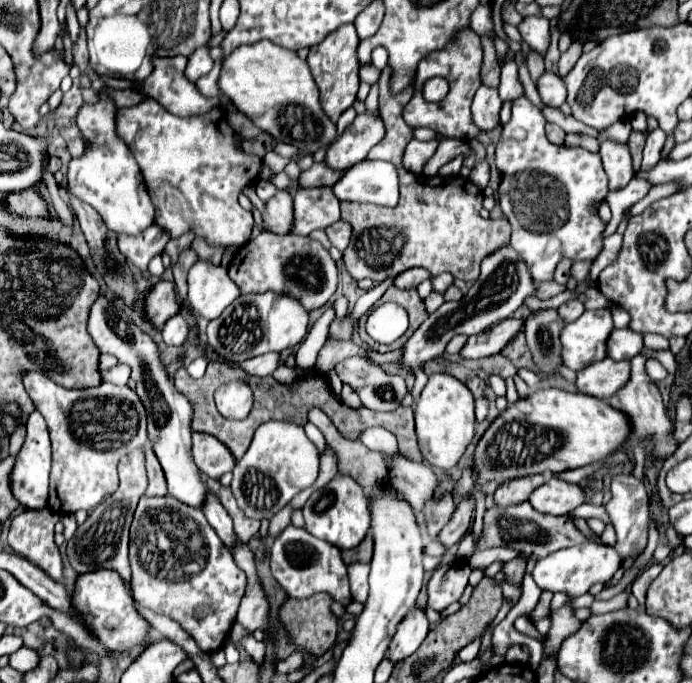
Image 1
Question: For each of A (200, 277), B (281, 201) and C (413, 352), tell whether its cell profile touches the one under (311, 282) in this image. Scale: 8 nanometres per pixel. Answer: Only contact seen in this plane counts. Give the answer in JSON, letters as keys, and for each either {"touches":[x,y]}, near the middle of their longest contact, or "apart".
{"A":{"touches":[233,281]},"B":{"touches":[277,233]},"C":"apart"}

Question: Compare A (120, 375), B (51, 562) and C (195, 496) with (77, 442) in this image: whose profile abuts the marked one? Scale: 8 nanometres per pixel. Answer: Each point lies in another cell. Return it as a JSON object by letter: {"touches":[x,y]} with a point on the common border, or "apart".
{"A":{"touches":[114,384]},"B":{"touches":[53,510]},"C":{"touches":[140,400]}}

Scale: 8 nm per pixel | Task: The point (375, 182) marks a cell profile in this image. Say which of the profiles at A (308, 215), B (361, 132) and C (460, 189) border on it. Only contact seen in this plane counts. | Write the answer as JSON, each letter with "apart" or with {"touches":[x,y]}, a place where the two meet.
{"A":{"touches":[335,194]},"B":{"touches":[355,163]},"C":{"touches":[378,204]}}

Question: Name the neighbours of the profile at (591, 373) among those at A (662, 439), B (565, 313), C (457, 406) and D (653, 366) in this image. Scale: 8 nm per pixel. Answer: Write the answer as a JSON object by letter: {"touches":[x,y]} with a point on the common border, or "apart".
{"A":{"touches":[625,383]},"B":"apart","C":"apart","D":"apart"}

